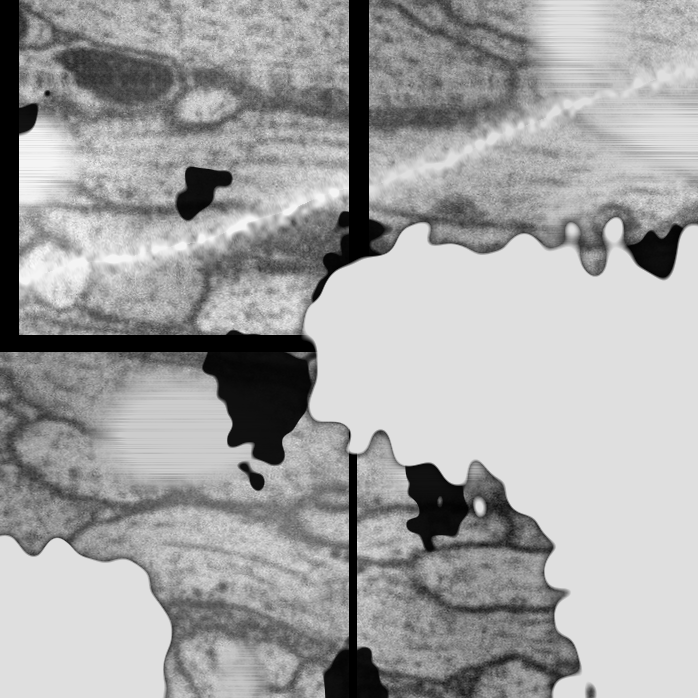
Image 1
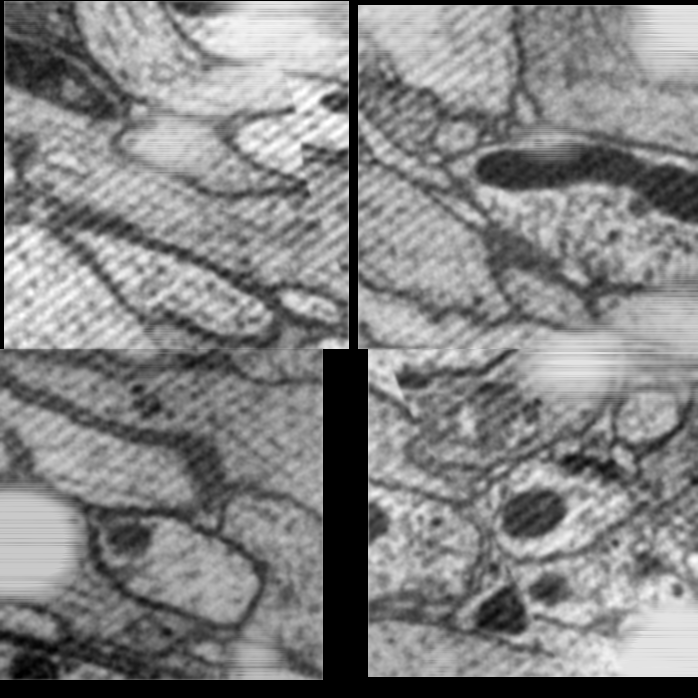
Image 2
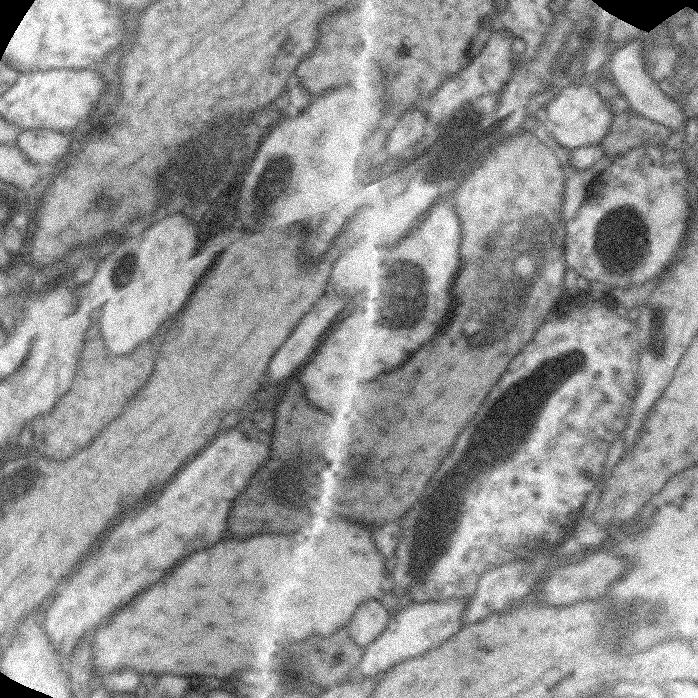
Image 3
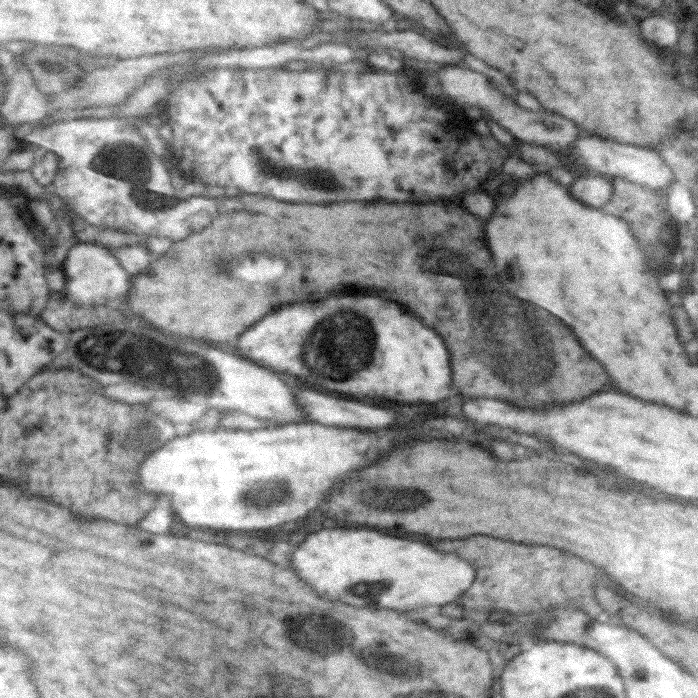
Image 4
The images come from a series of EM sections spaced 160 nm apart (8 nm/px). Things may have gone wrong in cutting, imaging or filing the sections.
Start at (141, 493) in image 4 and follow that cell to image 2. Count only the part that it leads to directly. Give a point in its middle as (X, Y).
(315, 602)

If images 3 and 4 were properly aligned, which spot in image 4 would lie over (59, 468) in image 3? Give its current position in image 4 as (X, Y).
(622, 560)

